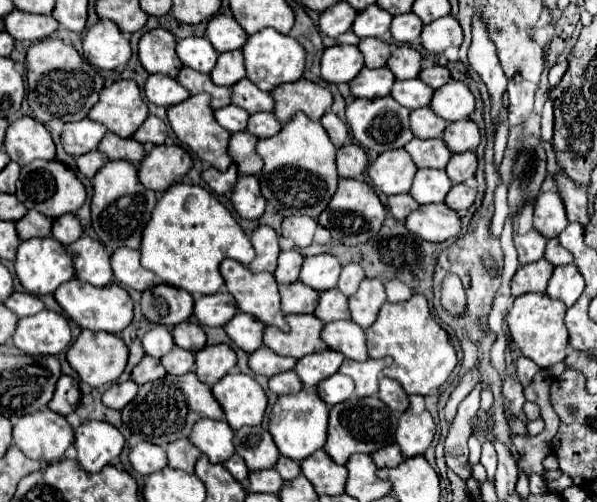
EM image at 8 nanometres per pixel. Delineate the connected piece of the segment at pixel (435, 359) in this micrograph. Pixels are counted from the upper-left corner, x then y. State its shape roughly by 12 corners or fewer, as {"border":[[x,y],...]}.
{"border":[[424,295],[384,303],[370,359],[408,395],[436,393],[458,363]]}

